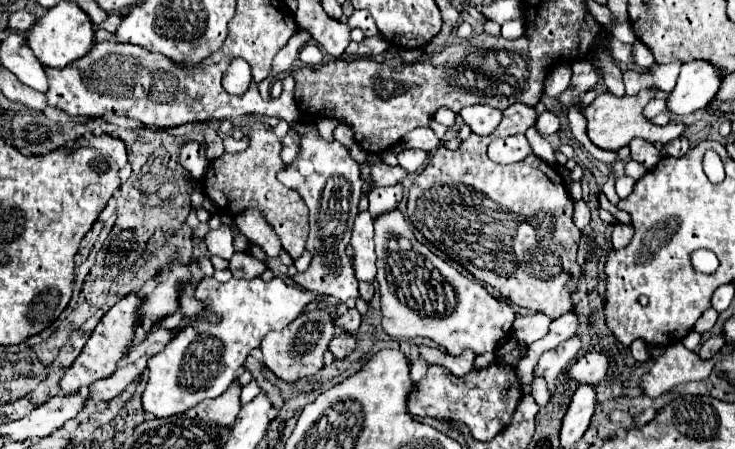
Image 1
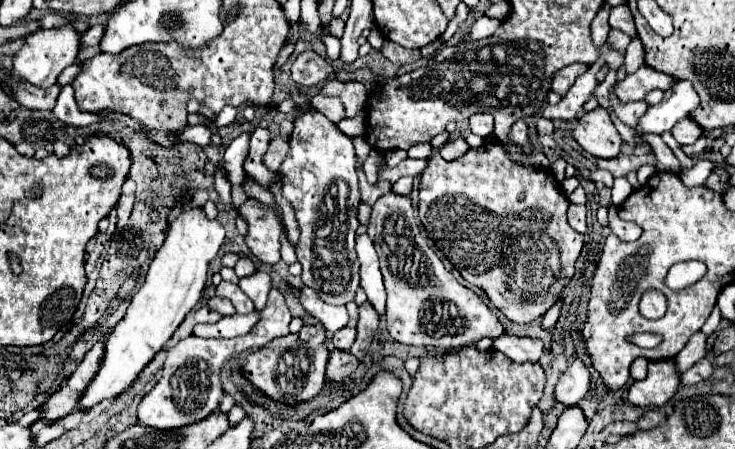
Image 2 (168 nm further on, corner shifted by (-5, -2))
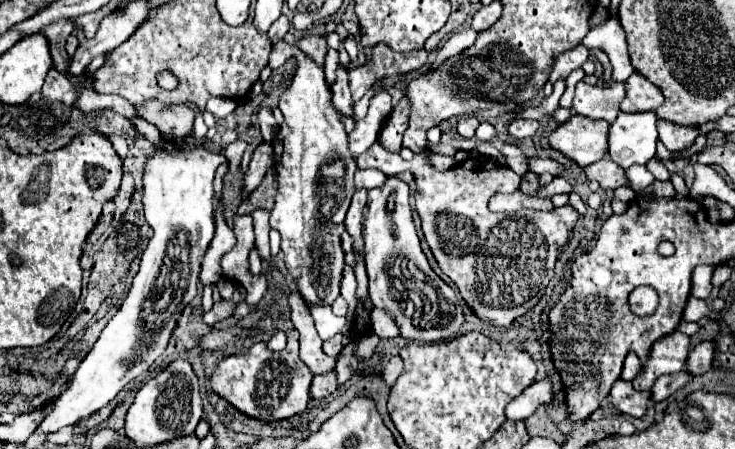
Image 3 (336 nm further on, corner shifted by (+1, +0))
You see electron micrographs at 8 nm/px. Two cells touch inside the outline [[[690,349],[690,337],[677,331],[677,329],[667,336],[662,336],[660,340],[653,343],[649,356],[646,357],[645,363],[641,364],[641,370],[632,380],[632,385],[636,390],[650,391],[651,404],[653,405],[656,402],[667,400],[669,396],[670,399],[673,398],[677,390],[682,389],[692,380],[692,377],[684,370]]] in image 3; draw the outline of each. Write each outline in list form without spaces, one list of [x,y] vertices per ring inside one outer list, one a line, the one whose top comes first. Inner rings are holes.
[[[677,331],[662,336],[653,343],[645,363],[637,373],[632,385],[636,390],[651,391],[655,380],[659,376],[681,372],[686,366],[690,352],[690,337]]]
[[[685,370],[676,372],[675,374],[659,376],[651,387],[651,404],[654,405],[656,402],[663,402],[669,396],[670,399],[673,398],[674,393],[686,386],[691,380],[692,377]]]

